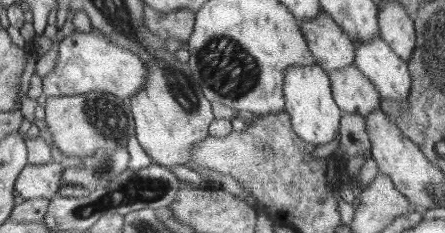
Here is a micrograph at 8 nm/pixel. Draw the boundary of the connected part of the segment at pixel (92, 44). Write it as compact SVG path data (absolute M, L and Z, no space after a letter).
M74 32L58 45L56 66L44 77L44 93L47 97L82 95L89 92L103 92L121 99L132 99L139 90L147 87L148 68L142 57L109 43L98 33Z

